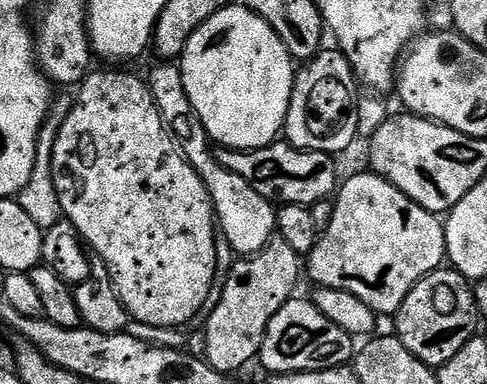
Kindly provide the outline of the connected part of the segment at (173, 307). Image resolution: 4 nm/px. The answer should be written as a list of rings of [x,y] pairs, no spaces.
[[[96,72],[85,76],[83,84],[79,85],[74,103],[68,109],[68,116],[56,135],[54,150],[52,151],[52,177],[54,190],[58,194],[60,211],[73,224],[81,241],[91,251],[96,251],[104,259],[108,267],[107,275],[115,286],[128,311],[129,317],[137,324],[149,324],[159,328],[183,329],[200,311],[205,311],[209,303],[208,295],[212,292],[212,283],[216,280],[216,240],[218,244],[218,225],[216,211],[212,208],[212,199],[198,174],[184,160],[183,154],[176,149],[176,143],[168,137],[162,126],[162,118],[158,114],[158,106],[154,106],[154,98],[150,94],[147,83],[128,72]]]

